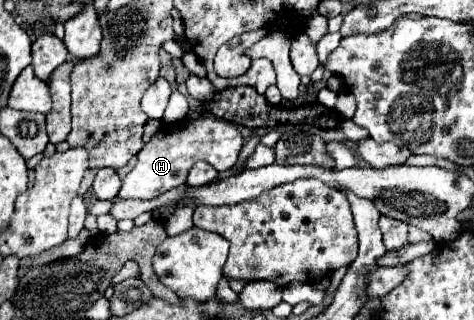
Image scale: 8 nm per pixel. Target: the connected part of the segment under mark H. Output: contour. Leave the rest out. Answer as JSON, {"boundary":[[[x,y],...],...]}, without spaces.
{"boundary":[[[203,115],[199,119],[185,119],[181,123],[163,127],[151,141],[137,153],[137,165],[127,173],[121,185],[121,199],[153,199],[161,193],[185,183],[189,169],[197,161],[211,163],[217,171],[227,171],[235,165],[239,149],[245,139],[235,123],[225,123],[215,115]]]}

